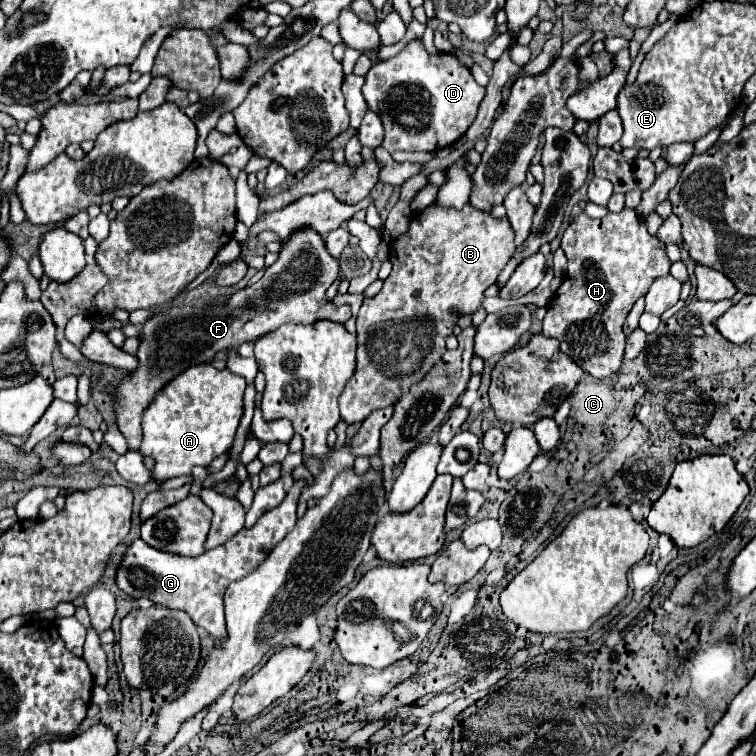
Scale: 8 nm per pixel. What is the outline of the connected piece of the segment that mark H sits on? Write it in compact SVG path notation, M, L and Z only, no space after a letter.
M623 208L619 214L609 212L603 218L589 218L585 212L579 212L563 232L561 248L567 256L567 272L563 276L563 284L549 300L547 316L543 318L543 336L557 338L561 342L561 352L575 360L575 364L593 378L607 378L615 374L623 362L623 320L637 298L649 290L653 280L669 274L671 262L665 254L665 244L647 232L645 222L637 216L635 210Z

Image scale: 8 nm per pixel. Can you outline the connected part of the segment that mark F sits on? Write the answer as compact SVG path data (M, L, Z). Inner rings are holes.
M299 230L287 240L277 262L265 268L263 278L253 286L237 290L225 304L203 308L159 304L149 308L153 316L139 326L139 348L135 352L139 364L117 384L117 392L113 394L117 426L129 450L139 450L141 414L155 400L155 394L191 364L211 362L217 352L231 350L243 342L255 342L287 322L347 322L351 318L349 308L337 308L325 300L327 288L337 278L339 262L323 248L323 238L313 230Z

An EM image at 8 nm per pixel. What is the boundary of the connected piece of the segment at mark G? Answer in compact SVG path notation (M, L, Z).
M291 488L277 508L263 514L257 524L249 530L237 532L231 540L221 544L219 548L207 550L201 556L185 558L185 556L167 556L167 552L157 552L155 548L143 544L143 540L133 540L121 558L117 568L115 584L131 598L149 598L159 606L177 608L191 616L191 620L207 630L215 640L223 640L225 636L225 616L223 616L223 592L231 580L247 576L253 572L259 562L267 558L267 552L295 526L295 510L297 510L299 488Z

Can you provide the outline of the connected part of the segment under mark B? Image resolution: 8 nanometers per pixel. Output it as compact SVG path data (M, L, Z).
M431 204L427 206L425 210L417 212L411 216L409 220L409 230L405 234L401 234L397 240L391 242L391 252L389 252L389 260L393 264L393 270L391 270L391 276L383 282L383 288L377 296L373 298L367 298L363 300L361 308L359 308L359 314L357 314L357 370L353 374L353 378L347 382L343 394L339 396L339 412L341 412L341 420L345 424L355 424L355 422L363 422L373 410L377 408L385 408L389 404L393 404L395 400L399 400L403 396L403 392L407 392L407 388L411 384L417 384L425 372L435 364L435 360L439 360L439 356L443 356L445 352L445 338L449 334L453 334L453 326L457 324L457 318L461 314L473 314L479 306L481 306L481 300L483 300L483 292L495 284L495 278L499 276L499 272L505 268L505 264L509 262L509 258L513 256L515 252L515 242L513 242L513 230L507 217L496 218L487 212L481 212L477 208L473 208L471 204L465 204L461 210L455 210L455 208L443 208L439 204Z

